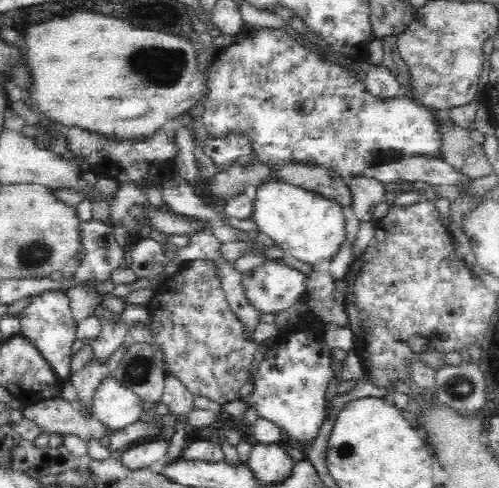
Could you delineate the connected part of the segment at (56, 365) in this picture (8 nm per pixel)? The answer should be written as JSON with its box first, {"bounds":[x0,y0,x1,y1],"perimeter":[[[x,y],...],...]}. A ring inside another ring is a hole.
{"bounds":[20,289,77,384],"perimeter":[[[50,289],[31,297],[31,302],[20,312],[20,332],[39,351],[52,374],[63,384],[71,375],[71,346],[77,338],[77,322],[71,312],[72,303],[65,289]]]}

